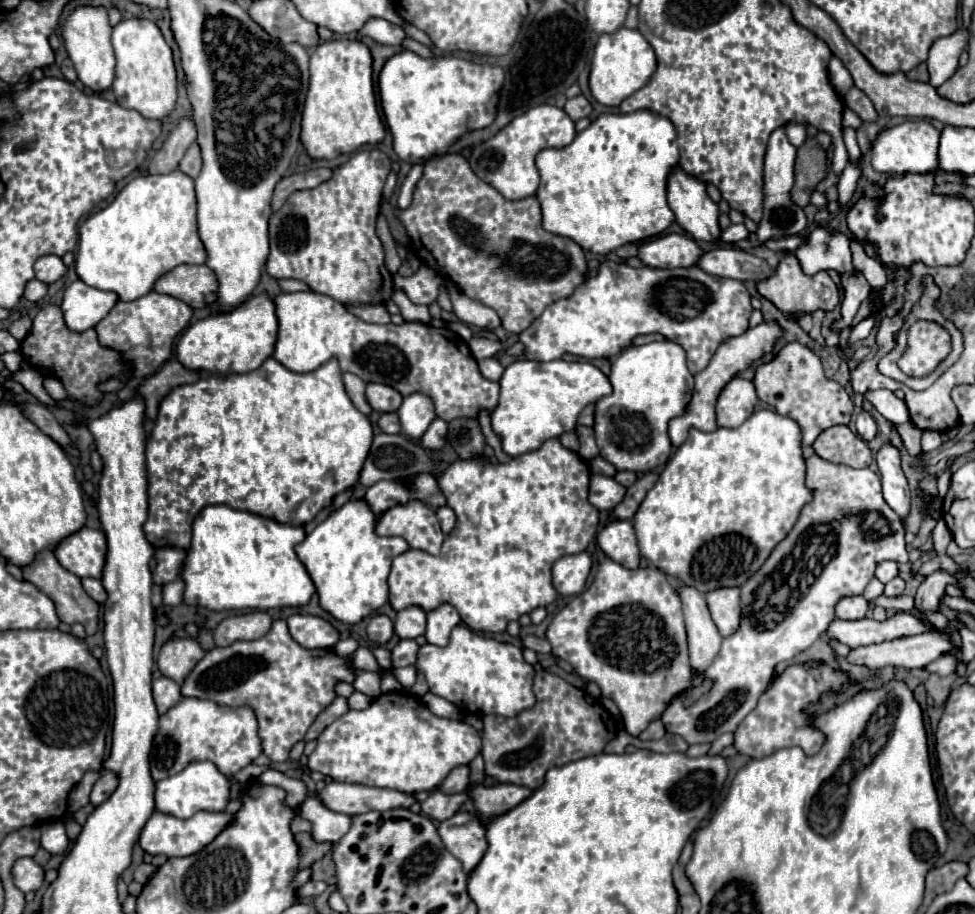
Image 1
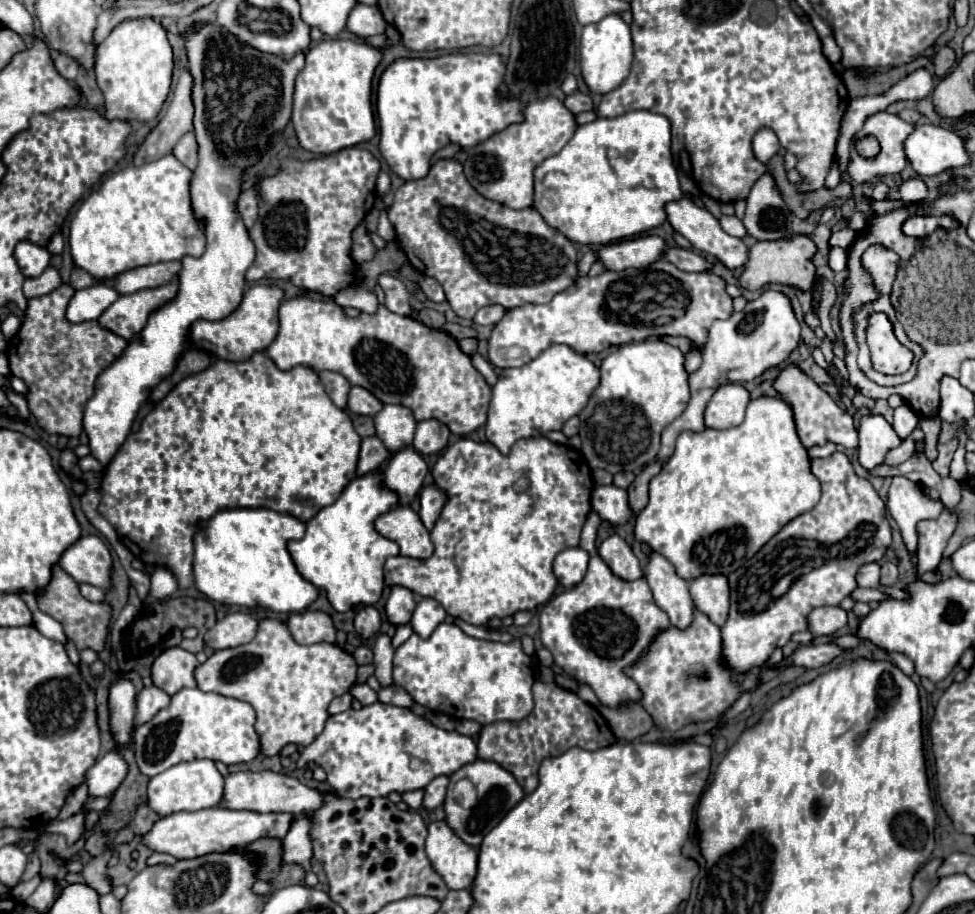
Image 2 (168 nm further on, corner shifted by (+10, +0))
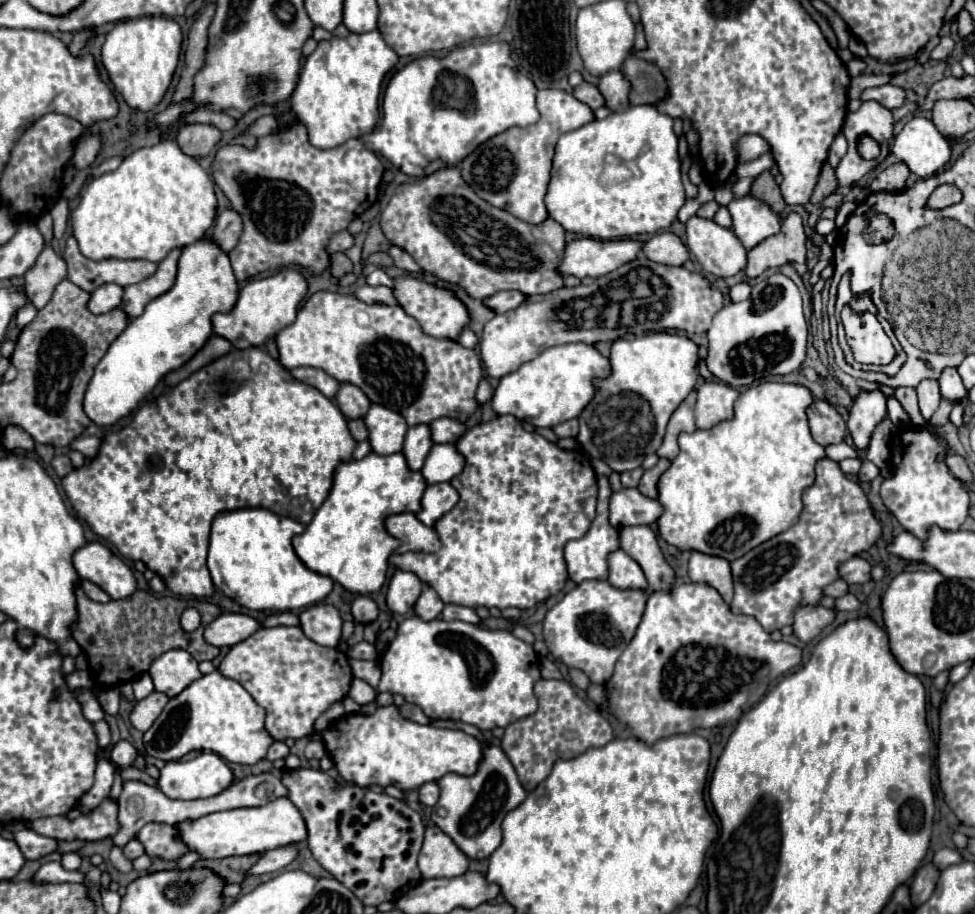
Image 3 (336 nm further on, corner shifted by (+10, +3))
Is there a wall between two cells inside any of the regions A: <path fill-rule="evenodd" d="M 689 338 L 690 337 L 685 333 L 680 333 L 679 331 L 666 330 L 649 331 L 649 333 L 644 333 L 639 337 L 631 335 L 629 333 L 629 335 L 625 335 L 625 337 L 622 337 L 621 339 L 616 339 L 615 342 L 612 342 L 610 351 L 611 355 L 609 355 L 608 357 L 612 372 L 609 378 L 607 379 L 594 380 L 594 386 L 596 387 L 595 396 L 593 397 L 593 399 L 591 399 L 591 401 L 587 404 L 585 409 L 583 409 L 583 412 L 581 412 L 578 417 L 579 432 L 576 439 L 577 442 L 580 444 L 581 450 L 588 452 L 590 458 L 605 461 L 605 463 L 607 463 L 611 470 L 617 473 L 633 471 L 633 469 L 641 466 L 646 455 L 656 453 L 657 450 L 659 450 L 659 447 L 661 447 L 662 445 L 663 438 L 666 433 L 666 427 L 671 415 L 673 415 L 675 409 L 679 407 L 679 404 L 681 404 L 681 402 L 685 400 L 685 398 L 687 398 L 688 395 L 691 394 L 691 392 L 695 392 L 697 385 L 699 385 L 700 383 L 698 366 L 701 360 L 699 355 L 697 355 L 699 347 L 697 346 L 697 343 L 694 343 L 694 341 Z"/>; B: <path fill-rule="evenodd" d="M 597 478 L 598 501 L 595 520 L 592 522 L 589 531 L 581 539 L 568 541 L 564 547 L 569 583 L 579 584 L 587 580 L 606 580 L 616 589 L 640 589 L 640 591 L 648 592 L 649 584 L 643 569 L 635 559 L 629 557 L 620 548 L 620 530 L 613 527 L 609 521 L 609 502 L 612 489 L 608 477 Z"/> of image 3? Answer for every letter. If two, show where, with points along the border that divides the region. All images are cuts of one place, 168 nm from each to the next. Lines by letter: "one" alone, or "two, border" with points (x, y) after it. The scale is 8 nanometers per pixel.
A: one
B: two, border (620, 548), (613, 550), (607, 556), (607, 579)

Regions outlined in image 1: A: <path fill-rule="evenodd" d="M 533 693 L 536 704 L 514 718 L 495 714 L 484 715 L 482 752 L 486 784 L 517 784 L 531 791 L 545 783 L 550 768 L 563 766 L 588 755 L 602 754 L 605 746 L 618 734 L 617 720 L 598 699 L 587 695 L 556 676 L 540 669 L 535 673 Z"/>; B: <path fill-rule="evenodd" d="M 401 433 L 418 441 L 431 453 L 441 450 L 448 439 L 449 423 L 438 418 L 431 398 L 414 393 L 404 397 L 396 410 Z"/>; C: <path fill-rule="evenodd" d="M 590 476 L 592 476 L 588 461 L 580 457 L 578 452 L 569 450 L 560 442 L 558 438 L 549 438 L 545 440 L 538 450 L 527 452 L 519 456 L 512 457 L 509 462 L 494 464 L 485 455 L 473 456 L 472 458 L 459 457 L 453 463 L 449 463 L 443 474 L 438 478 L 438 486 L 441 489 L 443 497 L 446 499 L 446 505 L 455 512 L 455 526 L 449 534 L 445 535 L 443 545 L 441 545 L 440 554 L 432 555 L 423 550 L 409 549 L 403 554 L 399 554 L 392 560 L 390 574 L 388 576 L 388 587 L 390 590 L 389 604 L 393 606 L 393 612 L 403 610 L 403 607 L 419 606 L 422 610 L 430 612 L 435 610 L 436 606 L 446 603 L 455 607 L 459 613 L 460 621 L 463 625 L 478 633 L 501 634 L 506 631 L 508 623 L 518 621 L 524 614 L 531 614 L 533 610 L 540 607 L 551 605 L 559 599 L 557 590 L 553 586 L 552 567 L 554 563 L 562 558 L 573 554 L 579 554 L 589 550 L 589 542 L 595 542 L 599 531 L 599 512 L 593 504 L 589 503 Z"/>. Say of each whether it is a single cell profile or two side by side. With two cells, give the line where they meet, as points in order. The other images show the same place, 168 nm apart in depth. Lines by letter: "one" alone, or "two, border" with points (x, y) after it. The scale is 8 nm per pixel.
A: one
B: two, border (437, 418), (426, 428), (419, 441)
C: one

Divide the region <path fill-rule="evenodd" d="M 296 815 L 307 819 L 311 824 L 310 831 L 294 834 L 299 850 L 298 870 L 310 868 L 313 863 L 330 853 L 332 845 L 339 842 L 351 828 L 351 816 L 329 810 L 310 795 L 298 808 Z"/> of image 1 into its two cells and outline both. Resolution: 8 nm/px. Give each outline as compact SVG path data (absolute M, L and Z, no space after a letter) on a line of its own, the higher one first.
M310 795L298 808L296 815L310 822L312 841L320 844L335 845L351 828L351 816L329 810Z
M300 832L294 834L296 847L299 850L299 864L297 869L302 870L304 868L310 868L313 863L321 860L325 854L332 851L332 844L329 843L317 843L312 841L311 833Z

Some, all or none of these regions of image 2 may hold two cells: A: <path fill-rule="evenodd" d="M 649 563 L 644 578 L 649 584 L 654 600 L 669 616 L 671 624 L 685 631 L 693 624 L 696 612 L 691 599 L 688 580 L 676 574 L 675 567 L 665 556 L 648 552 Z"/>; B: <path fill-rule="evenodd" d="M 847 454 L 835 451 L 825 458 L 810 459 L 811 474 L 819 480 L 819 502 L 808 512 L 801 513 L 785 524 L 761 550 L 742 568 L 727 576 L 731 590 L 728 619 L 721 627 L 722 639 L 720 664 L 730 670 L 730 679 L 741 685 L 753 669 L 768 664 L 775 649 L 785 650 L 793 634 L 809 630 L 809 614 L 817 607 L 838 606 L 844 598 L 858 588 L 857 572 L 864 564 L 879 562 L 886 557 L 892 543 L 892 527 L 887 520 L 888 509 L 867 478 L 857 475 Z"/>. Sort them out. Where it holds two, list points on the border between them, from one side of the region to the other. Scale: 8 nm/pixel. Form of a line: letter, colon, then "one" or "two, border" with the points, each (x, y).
A: one
B: one

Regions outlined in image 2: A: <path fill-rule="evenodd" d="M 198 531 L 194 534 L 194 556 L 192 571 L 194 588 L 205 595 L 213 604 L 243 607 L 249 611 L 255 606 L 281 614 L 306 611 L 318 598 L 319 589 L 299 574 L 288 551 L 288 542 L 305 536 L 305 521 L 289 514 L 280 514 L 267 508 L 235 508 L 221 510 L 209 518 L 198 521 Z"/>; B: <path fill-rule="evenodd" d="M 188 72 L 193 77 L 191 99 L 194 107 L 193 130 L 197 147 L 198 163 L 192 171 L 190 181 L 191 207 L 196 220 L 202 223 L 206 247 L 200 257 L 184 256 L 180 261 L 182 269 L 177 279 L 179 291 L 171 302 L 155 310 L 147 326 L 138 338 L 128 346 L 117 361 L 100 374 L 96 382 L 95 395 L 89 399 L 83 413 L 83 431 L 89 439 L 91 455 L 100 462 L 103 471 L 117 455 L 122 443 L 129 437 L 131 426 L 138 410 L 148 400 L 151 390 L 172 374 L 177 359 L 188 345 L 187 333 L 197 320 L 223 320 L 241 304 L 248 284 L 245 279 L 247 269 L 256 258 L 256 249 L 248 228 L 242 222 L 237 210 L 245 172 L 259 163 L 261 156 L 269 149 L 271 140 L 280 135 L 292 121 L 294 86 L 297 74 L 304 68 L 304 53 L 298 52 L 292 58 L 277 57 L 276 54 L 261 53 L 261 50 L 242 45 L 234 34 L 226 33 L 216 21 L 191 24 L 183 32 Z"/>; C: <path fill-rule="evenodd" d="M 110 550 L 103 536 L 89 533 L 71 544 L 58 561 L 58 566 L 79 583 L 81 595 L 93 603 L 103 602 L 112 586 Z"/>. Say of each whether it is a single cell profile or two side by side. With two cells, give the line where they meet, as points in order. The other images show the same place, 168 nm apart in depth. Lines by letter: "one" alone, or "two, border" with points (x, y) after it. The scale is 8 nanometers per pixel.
A: one
B: one
C: two, border (79, 584), (81, 582), (91, 583), (105, 591)

